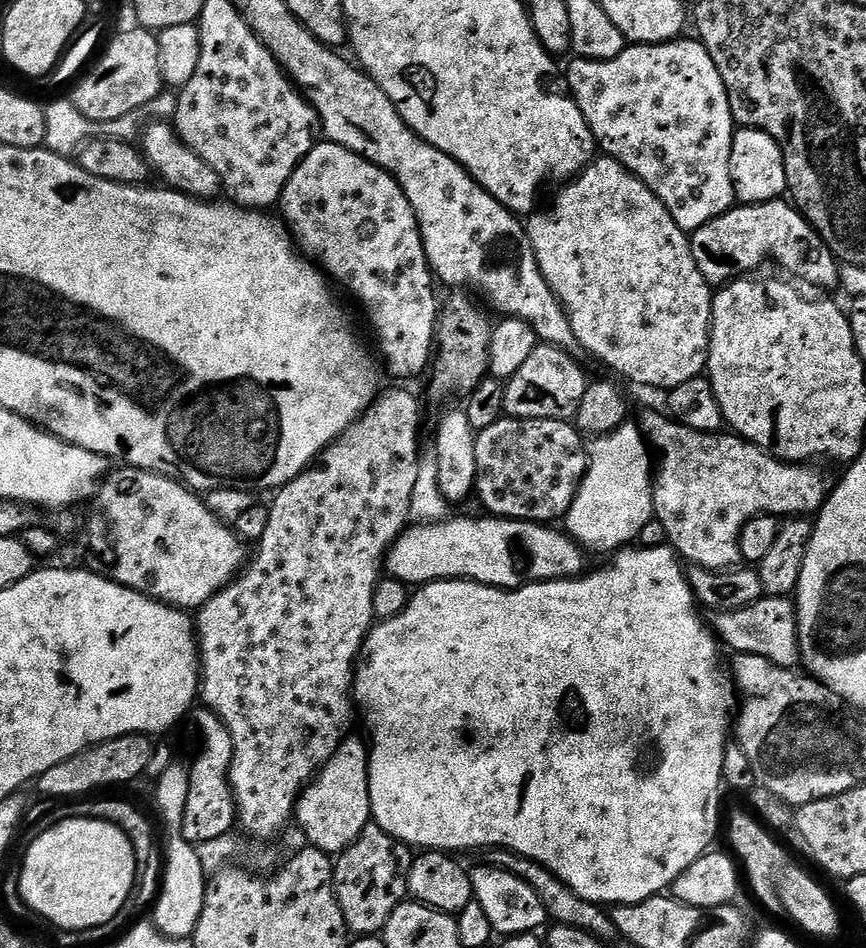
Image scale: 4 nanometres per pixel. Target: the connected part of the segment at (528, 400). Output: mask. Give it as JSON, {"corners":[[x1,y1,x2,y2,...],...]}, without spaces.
{"corners":[[537,343,534,354,526,358,524,365,518,369,518,374,506,381,505,413,517,420,571,421,582,402,582,394,586,394,590,383,589,377,584,377,583,366,576,359,565,348]]}

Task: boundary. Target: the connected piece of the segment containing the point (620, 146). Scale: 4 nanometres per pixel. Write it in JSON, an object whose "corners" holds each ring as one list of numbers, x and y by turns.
{"corners":[[696,38,684,39,667,40,664,44,629,43,622,50,622,54,618,54,618,58,609,60,573,59,573,64,566,68,566,79,568,91,572,99,576,101,576,107,582,110,582,114,594,134,599,151,605,156,613,156,622,167,634,173,664,203,666,210,670,210,670,218,674,218,674,222,678,222,680,229,691,234,702,226,706,226,706,222,730,211,737,203,737,199,734,194,734,182,730,182,730,150,734,135,734,121,728,101,728,91,722,82,722,74,718,74,718,66,714,66,714,58,710,58,706,46]]}

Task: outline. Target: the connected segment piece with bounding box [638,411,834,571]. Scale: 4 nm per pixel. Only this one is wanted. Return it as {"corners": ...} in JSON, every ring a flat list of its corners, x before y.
{"corners":[[648,412,638,420,638,427,648,441,649,449,657,457,664,456,664,460,657,459,654,464,652,506,655,519,664,523,664,532,669,540,667,543,689,565,712,571,737,567,742,560,740,531,746,526,746,522,750,522,755,516,792,518,797,514,816,514,832,495,834,480,820,469,823,467,813,466,808,462,785,464,783,460,774,459,741,436,690,430,685,424,677,424,661,412]]}

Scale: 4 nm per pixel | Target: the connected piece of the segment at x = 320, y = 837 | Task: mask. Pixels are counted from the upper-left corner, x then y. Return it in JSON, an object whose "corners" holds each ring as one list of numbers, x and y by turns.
{"corners":[[349,739,346,750,341,750,320,769,313,783,300,793,296,801,294,813,295,823,302,828,309,845,329,854,345,852,362,834,364,827,372,820,372,803,370,802,370,786,368,785,368,752,360,740]]}

